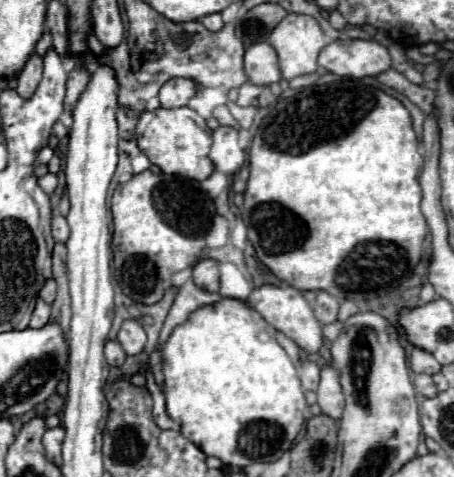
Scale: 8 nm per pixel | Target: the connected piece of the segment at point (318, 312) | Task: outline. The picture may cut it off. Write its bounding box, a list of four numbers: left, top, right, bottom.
[314,292,338,324]

